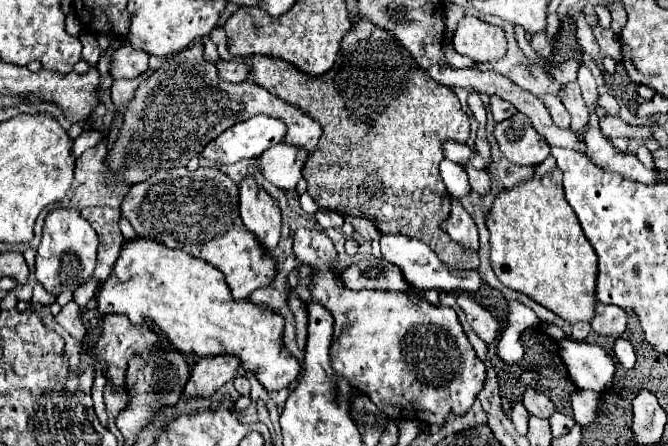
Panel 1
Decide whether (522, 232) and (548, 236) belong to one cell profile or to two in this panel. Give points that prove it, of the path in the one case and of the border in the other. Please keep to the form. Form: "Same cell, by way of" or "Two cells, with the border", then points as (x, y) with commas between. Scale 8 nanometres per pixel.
Same cell, by way of (535, 235)

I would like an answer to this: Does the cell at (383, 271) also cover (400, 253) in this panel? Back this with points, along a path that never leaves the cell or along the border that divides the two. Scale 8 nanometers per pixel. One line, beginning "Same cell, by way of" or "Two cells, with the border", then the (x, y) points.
Two cells, with the border (383, 257), (401, 268), (404, 278), (411, 287), (419, 291), (430, 291), (433, 289), (439, 291)

